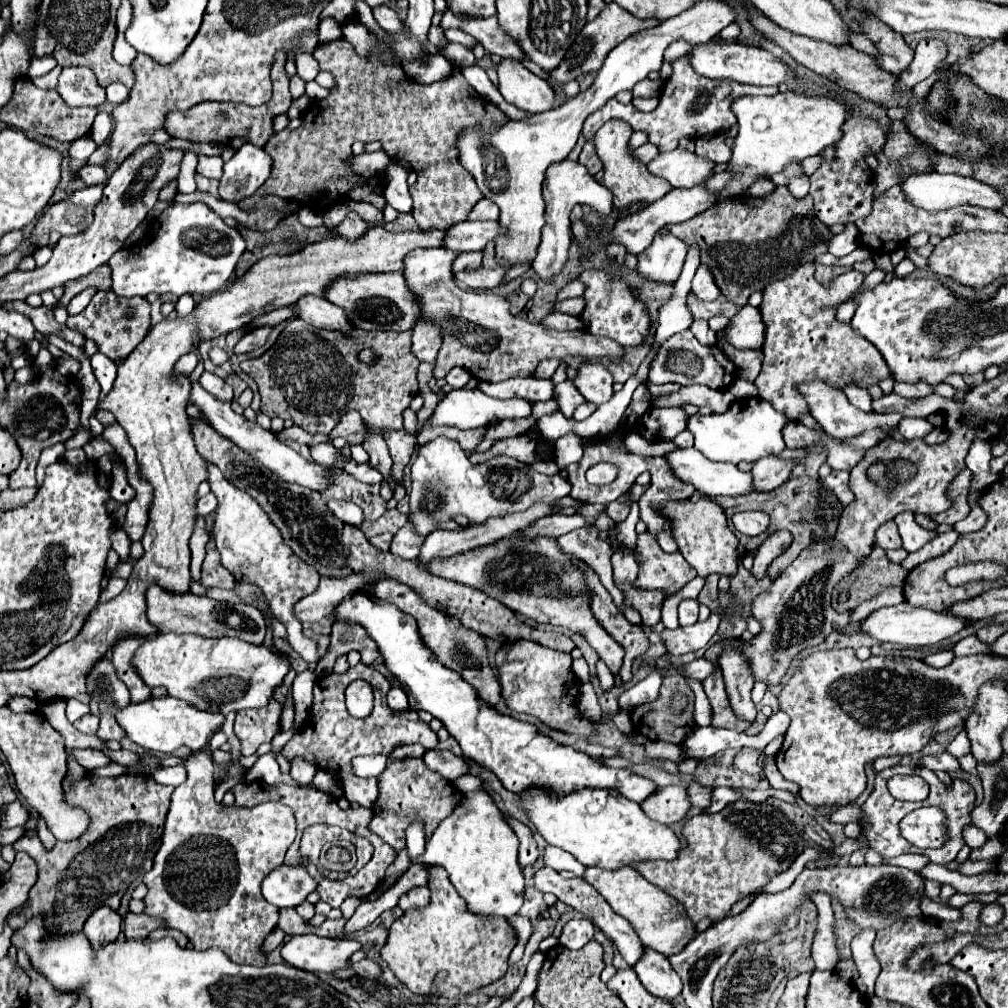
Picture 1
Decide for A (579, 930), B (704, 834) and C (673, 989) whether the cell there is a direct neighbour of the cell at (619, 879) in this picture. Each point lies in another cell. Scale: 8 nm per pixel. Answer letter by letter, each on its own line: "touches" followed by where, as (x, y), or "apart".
A: apart
B: touches (664, 891)
C: touches (657, 951)

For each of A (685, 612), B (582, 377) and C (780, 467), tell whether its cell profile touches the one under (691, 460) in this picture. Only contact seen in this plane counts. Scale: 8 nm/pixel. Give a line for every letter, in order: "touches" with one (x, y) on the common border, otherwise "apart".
A: apart
B: apart
C: touches (753, 481)

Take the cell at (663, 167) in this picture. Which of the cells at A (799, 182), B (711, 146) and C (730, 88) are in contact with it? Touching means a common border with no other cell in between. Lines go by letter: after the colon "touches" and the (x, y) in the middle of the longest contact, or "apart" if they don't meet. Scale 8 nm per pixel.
A: apart
B: touches (704, 158)
C: touches (669, 151)

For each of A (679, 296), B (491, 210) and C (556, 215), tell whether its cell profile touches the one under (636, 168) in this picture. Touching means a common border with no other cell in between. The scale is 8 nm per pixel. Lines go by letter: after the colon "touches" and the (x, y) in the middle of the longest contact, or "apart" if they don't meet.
A: apart
B: apart
C: touches (612, 193)

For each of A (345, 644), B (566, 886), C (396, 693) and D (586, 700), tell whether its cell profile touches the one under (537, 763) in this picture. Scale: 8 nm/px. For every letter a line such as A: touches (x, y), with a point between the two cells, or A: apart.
A: touches (365, 631)
B: apart
C: touches (406, 696)
D: apart

